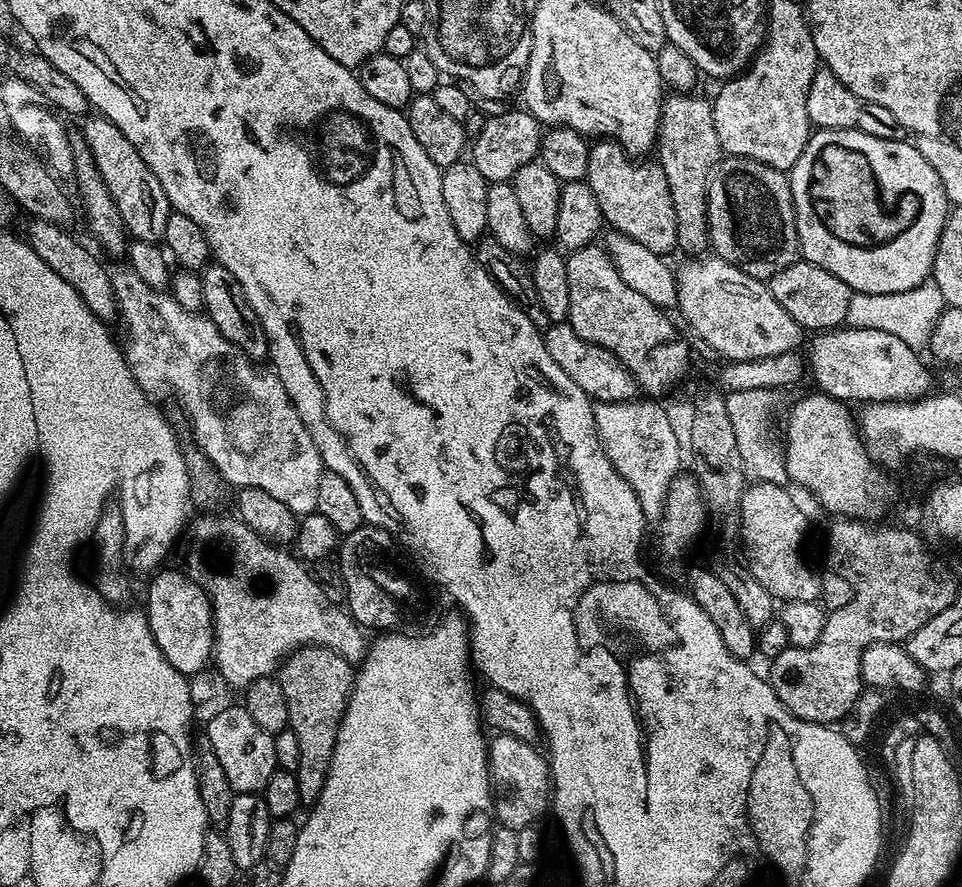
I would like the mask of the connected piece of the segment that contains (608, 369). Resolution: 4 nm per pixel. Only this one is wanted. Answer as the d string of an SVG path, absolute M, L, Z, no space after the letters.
M567 322L562 324L549 323L548 327L543 329L544 345L546 351L550 354L550 358L554 358L555 364L565 372L570 374L570 379L578 385L593 402L622 402L623 400L635 401L638 396L636 380L627 368L622 366L622 362L614 354L610 354L610 350L606 350L597 344L586 342L586 338L578 338L578 334L574 334L574 330Z

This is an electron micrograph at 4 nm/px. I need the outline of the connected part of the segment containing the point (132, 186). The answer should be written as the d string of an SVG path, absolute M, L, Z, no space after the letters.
M92 114L83 121L82 131L86 146L90 146L90 154L94 154L94 162L98 166L98 174L102 174L102 182L106 182L106 190L110 190L110 198L114 198L114 206L118 206L118 214L122 214L122 222L128 229L133 241L159 245L166 234L166 222L173 212L168 203L166 190L162 190L162 182L154 178L150 166L138 154L134 142L114 126L106 117Z

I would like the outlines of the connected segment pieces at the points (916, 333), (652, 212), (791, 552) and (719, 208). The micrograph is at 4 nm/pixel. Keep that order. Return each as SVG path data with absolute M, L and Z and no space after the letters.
M931 282L919 284L910 290L902 290L898 294L853 292L844 324L858 330L886 330L886 334L894 334L895 337L902 338L906 346L920 350L932 337L934 326L944 313L945 307L942 290L938 290L938 286Z
M600 138L590 147L587 181L590 190L594 190L594 198L598 198L598 210L602 210L605 225L611 231L626 234L626 238L634 238L634 242L646 246L646 250L667 257L668 251L677 247L678 222L674 218L674 202L659 163L644 162L629 156L615 140Z
M749 483L744 489L744 497L740 503L740 523L742 540L744 536L744 556L748 568L770 590L777 601L814 600L820 599L820 576L812 573L812 568L800 557L800 543L804 540L804 525L806 519L795 506L793 493L787 487L774 484Z
M728 156L716 165L708 181L708 239L719 259L730 262L756 280L771 280L774 274L801 259L800 239L796 229L796 211L792 205L792 182L785 173L754 162L750 158Z

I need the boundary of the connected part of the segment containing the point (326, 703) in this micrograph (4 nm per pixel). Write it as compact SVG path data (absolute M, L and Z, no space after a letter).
M298 648L278 669L282 694L286 694L288 728L298 738L298 790L300 803L312 806L322 794L334 758L340 723L348 705L354 679L353 665L329 648Z

